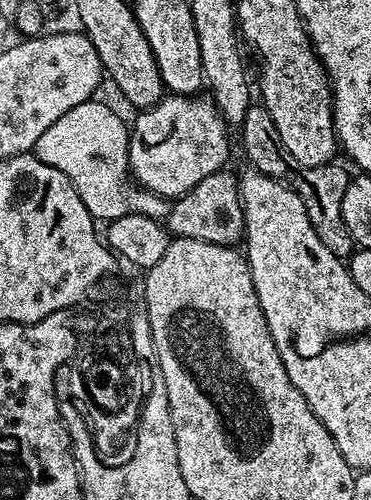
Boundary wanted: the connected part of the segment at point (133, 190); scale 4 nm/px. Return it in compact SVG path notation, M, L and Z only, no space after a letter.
M98 100L77 104L48 127L35 145L35 156L69 175L95 220L111 221L128 214L148 215L154 220L167 218L173 202L150 190L140 190L130 178L127 122L125 125L110 106Z

